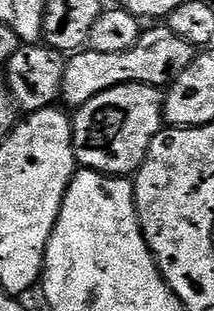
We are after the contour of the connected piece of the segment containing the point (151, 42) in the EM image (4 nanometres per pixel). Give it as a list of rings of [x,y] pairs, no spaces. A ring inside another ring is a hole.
[[[157,24],[154,30],[146,29],[141,38],[127,52],[95,52],[88,48],[74,53],[66,61],[61,85],[60,101],[66,107],[76,108],[87,104],[99,92],[123,84],[147,84],[167,88],[190,64],[195,57],[195,48],[183,36],[175,36],[167,24]],[[69,105],[69,106],[68,106]]]

